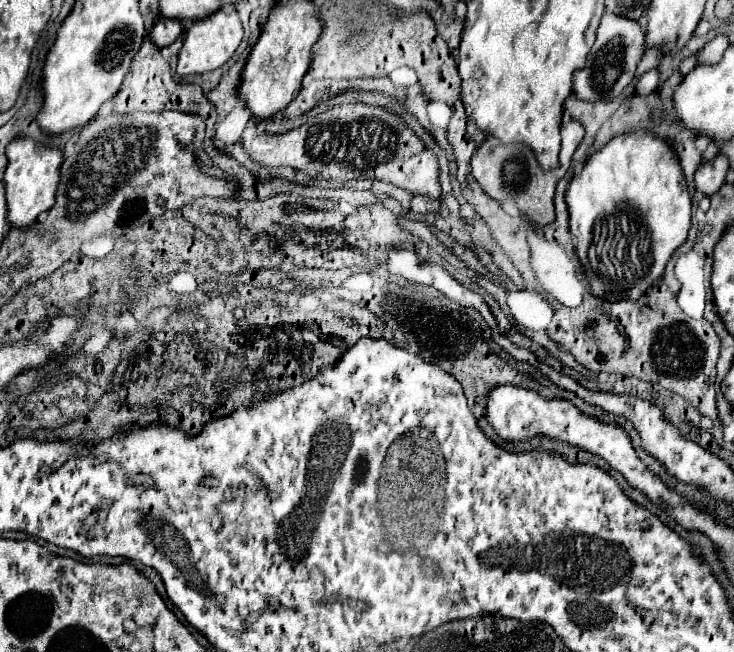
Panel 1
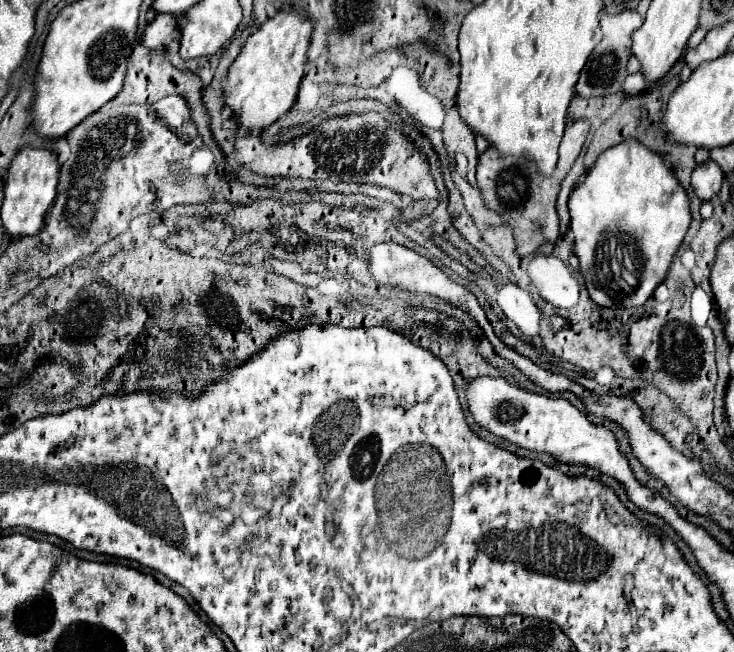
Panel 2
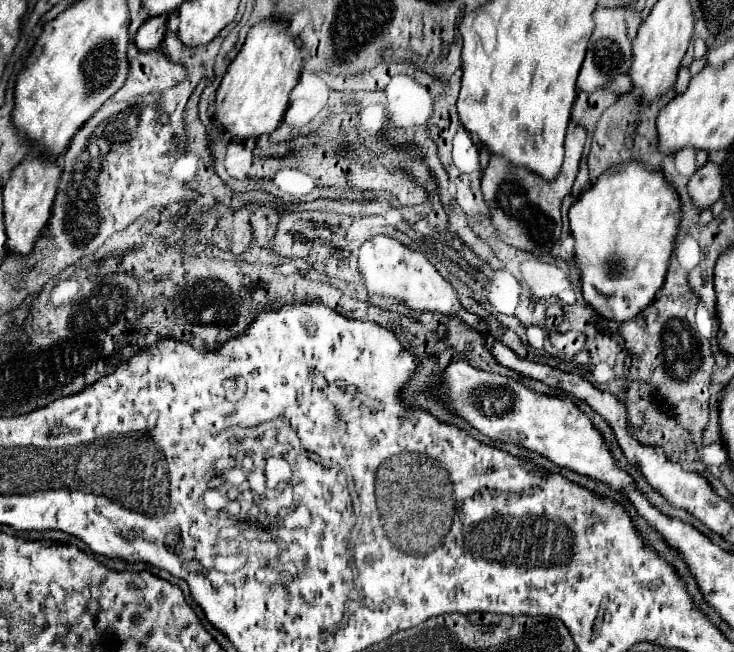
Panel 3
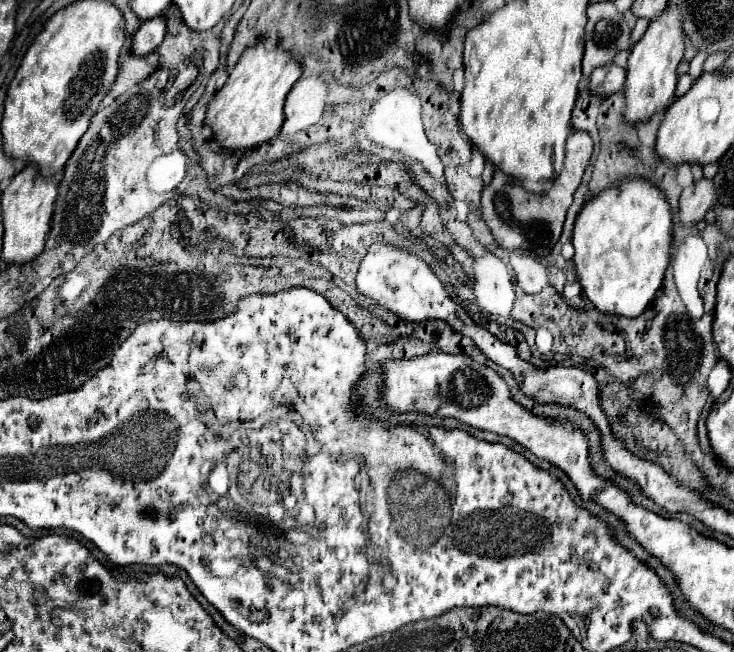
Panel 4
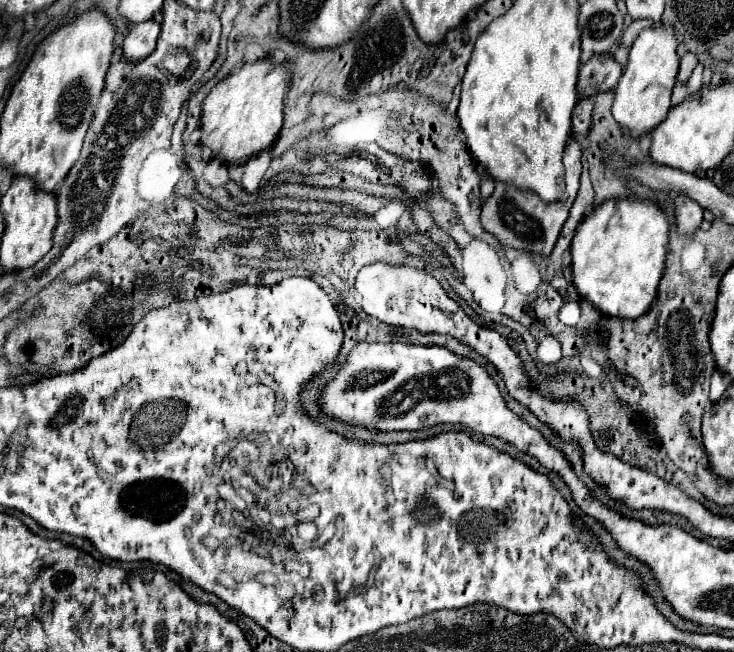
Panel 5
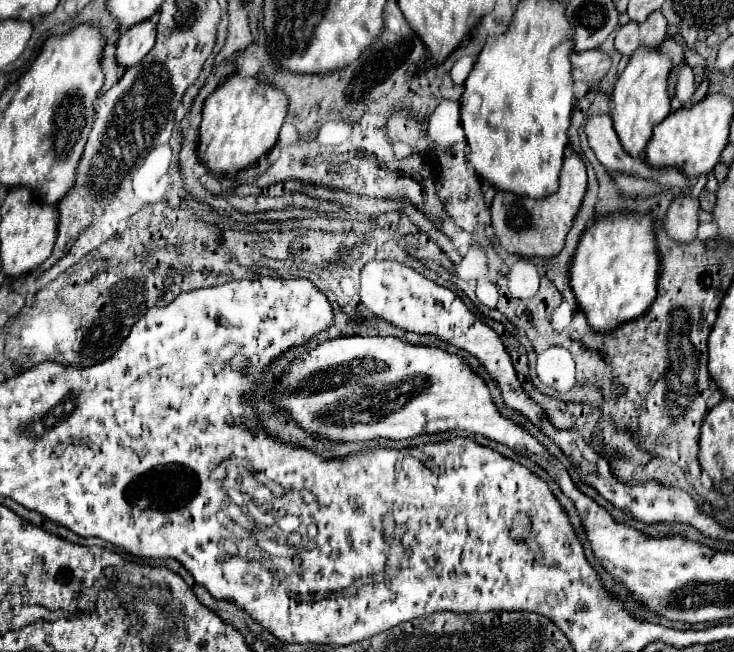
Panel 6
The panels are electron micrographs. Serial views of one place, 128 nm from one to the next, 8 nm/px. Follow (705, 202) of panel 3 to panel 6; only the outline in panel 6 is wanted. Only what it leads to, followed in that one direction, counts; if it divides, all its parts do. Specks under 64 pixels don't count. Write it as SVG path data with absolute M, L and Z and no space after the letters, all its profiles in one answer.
M676 196L666 212L666 234L676 242L692 242L698 230L698 200L692 196Z

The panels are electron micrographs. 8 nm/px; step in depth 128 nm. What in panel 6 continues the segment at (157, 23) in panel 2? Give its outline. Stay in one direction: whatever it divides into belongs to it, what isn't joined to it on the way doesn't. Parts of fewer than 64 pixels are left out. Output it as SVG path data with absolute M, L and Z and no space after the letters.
M144 20L124 30L116 42L116 60L122 66L138 64L156 42L156 24L152 20Z

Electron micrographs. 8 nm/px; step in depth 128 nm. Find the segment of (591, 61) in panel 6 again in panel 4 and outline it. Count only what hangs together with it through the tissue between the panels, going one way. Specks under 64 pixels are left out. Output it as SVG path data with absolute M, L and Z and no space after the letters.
M610 64L610 68L596 68L596 72L592 72L592 76L588 78L586 88L596 92L596 96L610 96L624 88L624 80L626 70L616 64Z

